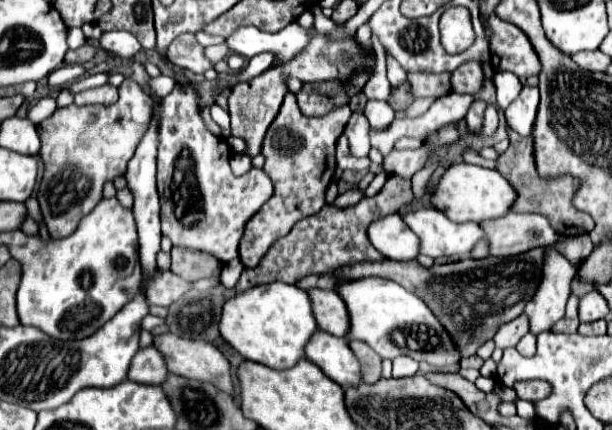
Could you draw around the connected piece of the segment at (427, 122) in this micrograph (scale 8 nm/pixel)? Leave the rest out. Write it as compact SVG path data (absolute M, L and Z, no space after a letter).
M447 94L443 100L435 100L426 113L413 120L395 120L385 132L379 134L371 130L371 146L379 148L385 156L389 150L393 150L395 140L401 136L425 140L427 134L437 131L443 125L463 119L473 100L475 98L469 94Z

